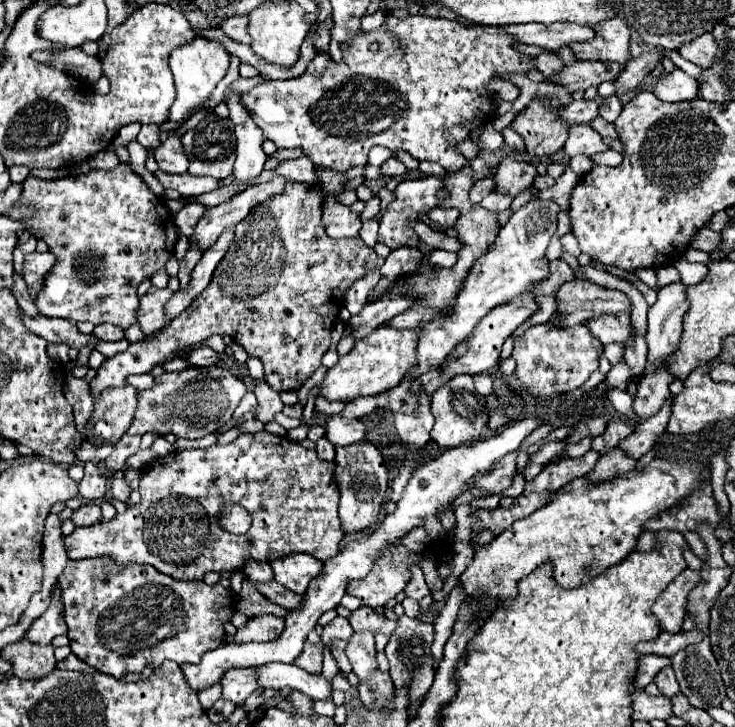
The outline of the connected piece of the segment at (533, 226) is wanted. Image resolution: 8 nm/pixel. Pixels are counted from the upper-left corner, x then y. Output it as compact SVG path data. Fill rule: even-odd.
M539 199L527 203L517 213L513 213L507 225L501 227L495 239L495 247L489 249L487 255L483 255L479 261L471 265L467 279L463 281L463 291L459 291L459 299L455 299L455 311L451 311L447 319L435 319L435 311L411 305L407 311L383 323L385 327L423 327L423 331L419 331L417 343L419 367L415 367L415 371L409 371L403 379L411 381L413 377L437 369L443 363L443 359L451 353L451 349L463 339L467 339L467 335L491 309L525 293L531 283L549 277L549 261L545 259L545 249L549 247L549 239L557 229L557 213L559 213L557 203Z

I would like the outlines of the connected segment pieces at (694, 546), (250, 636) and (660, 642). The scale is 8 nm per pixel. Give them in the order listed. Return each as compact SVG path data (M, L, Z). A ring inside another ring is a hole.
M686 532L684 533L684 537L696 556L699 557L702 562L705 562L707 550L698 533Z
M257 615L239 627L235 635L223 635L223 643L247 643L247 641L275 641L285 627L285 621L275 615Z
M693 629L689 633L667 633L667 631L661 631L657 635L657 639L653 641L643 641L635 647L637 653L641 655L661 655L661 657L671 657L675 655L677 651L685 649L687 645L691 643L699 643L699 639L703 639L703 633Z

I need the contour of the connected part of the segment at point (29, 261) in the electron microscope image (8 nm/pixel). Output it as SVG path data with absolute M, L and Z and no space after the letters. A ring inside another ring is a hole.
M31 253L31 255L27 255L27 259L23 263L23 279L25 279L29 295L33 299L37 297L37 293L43 285L43 279L49 273L49 269L53 267L53 263L55 263L55 257L51 253Z

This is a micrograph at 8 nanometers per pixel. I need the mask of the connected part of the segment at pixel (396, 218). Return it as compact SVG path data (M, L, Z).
M421 177L421 179L405 179L397 185L395 189L395 199L387 207L385 217L382 217L379 223L378 241L385 243L391 249L399 247L419 247L419 235L415 235L411 223L419 221L421 215L427 215L431 209L441 207L443 199L447 197L447 191L443 187L441 177Z

